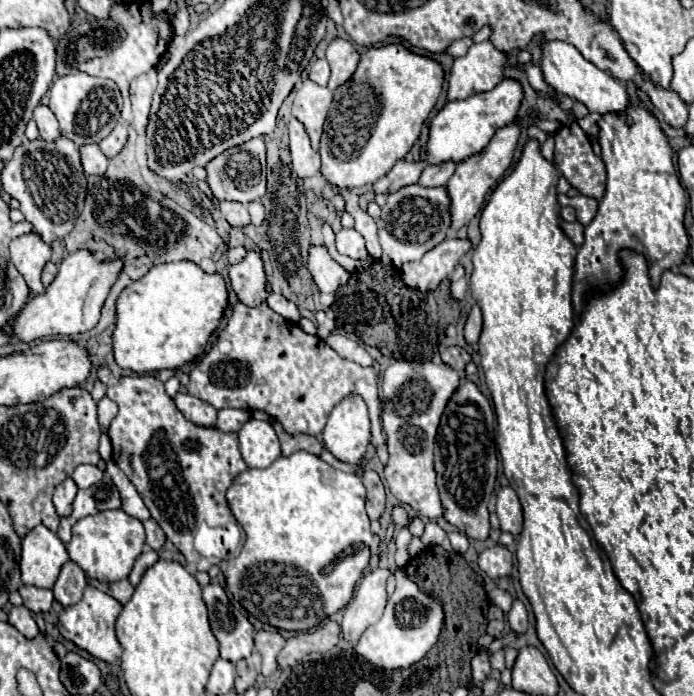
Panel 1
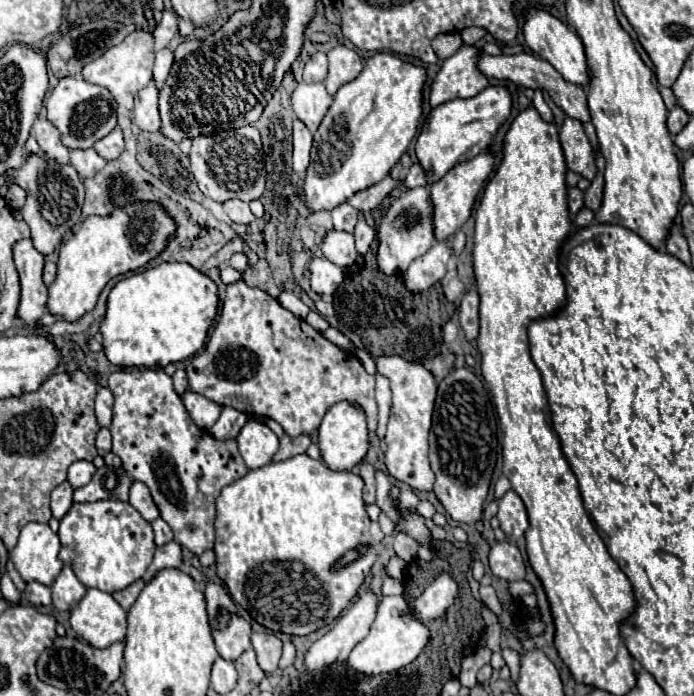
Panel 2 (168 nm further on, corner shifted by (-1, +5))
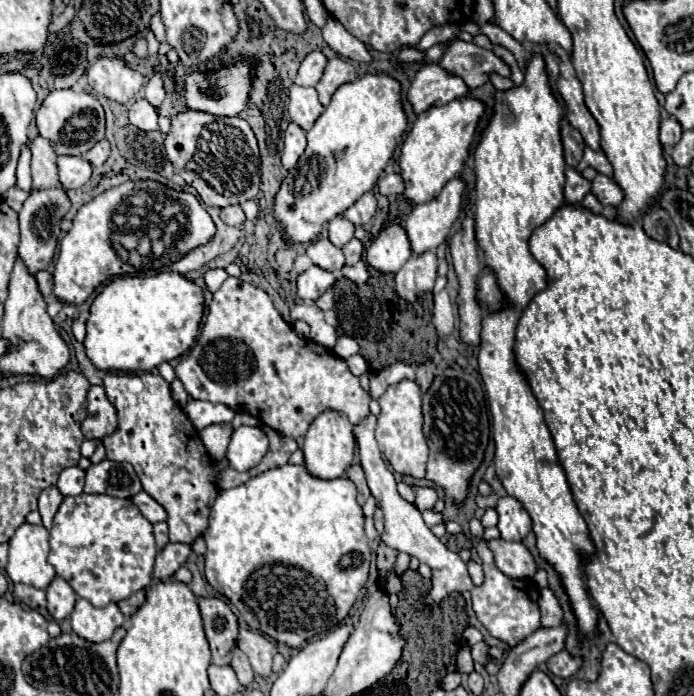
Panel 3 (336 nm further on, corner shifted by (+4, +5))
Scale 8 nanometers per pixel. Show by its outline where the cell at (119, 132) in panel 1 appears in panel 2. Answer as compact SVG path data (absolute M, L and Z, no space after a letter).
M115 127L107 137L103 137L103 139L99 139L95 145L93 145L93 149L101 155L101 157L105 157L107 161L111 161L111 159L117 159L117 155L121 155L121 151L125 149L125 139L123 139L123 131L119 129L119 127Z

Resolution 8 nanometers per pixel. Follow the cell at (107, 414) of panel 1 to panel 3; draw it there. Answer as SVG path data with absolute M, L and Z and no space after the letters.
M90 387L86 395L86 419L80 429L86 439L102 439L118 429L116 407L108 401L104 387Z

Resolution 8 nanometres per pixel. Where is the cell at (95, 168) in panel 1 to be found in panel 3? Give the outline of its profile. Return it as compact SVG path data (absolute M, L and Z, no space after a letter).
M58 157L58 175L60 175L60 183L64 185L64 189L78 189L84 183L88 183L90 175L92 175L92 165L84 159L84 157Z

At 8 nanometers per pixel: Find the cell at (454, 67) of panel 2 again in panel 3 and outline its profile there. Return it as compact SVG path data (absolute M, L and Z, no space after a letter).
M438 63L422 67L410 83L408 89L408 103L412 105L414 113L422 113L434 105L446 105L458 97L468 93L466 83L460 77L448 75Z

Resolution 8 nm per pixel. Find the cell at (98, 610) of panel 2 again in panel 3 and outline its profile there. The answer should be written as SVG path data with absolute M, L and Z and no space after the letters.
M86 599L76 601L76 607L72 611L72 631L82 639L102 643L110 639L120 625L124 625L124 615L116 607L116 603L98 609Z

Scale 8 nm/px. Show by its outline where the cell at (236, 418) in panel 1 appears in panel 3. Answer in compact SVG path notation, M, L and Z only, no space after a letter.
M216 423L216 425L208 425L206 429L200 431L200 441L204 443L204 447L212 455L212 459L224 459L228 443L230 443L230 435L232 435L230 423Z

